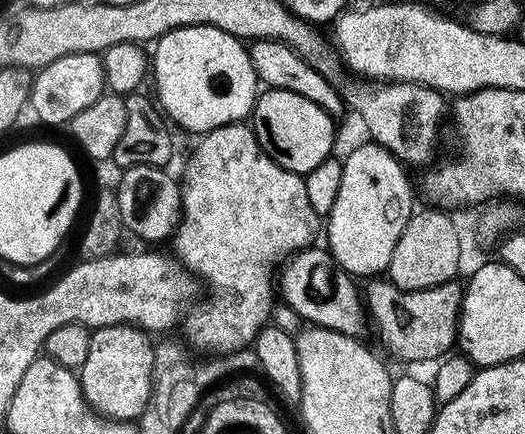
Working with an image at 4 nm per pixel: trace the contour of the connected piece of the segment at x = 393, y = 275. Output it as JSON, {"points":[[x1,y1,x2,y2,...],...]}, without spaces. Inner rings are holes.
{"points":[[424,208,409,218,404,230,400,233,398,244,391,256,387,275,399,290,428,290,438,284,453,281,458,275,462,244,453,220,438,208]]}

